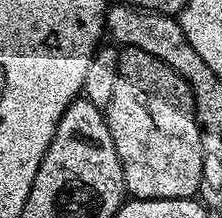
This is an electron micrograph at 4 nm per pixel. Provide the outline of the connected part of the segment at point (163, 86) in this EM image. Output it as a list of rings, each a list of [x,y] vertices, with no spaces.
[[[126,47],[119,57],[119,77],[115,77],[115,93],[104,108],[111,137],[123,165],[126,192],[135,199],[192,199],[200,192],[203,177],[201,130],[197,124],[195,101],[189,82],[159,57],[151,57],[138,47]]]

